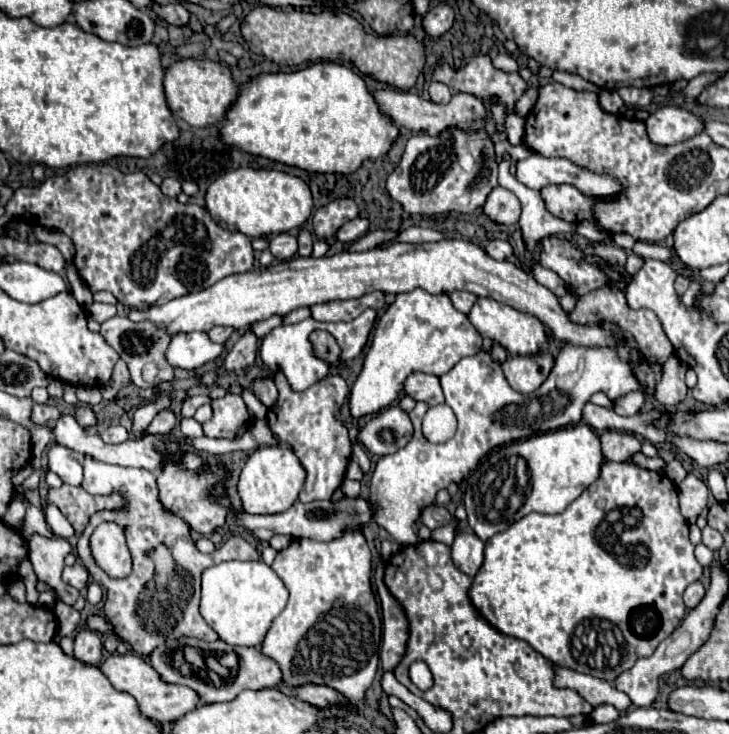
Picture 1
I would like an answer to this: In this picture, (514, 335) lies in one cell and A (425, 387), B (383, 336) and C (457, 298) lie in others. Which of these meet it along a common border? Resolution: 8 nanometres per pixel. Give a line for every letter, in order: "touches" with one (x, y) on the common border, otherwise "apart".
A: apart
B: touches (474, 326)
C: touches (472, 305)

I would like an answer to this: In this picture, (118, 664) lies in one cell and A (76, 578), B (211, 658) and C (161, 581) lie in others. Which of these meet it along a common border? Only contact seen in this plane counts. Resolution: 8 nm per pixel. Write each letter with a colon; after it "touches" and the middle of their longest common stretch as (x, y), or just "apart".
A: apart
B: touches (172, 683)
C: touches (138, 654)

